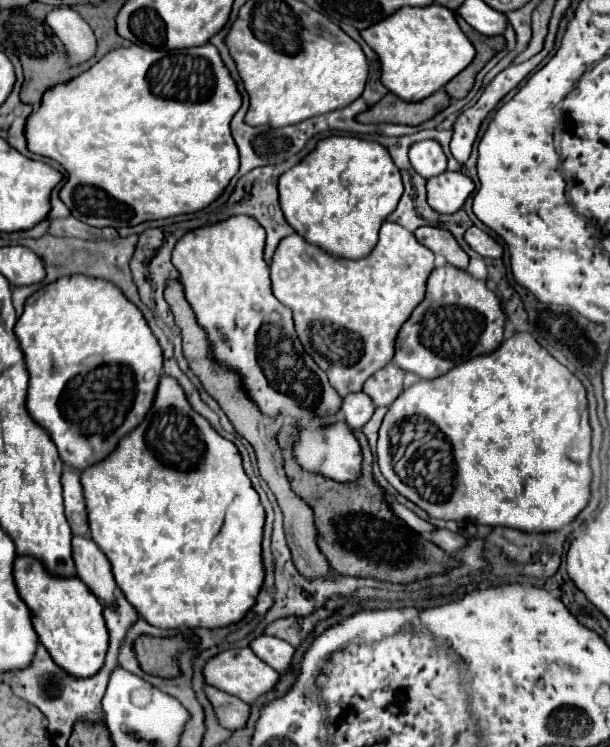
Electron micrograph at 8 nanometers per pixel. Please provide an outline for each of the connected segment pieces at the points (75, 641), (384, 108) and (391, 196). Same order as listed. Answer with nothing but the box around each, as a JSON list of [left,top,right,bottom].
[[14,556,108,676],[356,90,450,126],[278,136,404,258]]

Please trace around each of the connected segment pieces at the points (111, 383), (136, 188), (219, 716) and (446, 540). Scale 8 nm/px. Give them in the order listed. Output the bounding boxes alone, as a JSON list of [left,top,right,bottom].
[[16,274,162,470],[24,44,242,228],[204,686,250,730],[430,528,466,554]]

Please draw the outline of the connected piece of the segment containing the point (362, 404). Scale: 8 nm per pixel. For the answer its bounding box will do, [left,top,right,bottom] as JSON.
[342,392,374,430]

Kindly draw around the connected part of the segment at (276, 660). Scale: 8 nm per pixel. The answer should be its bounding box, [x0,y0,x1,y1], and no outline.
[250,634,294,672]

